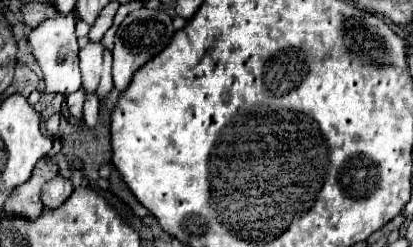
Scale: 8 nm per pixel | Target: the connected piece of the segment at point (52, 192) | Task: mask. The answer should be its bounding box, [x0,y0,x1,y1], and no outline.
[42,175,74,207]

